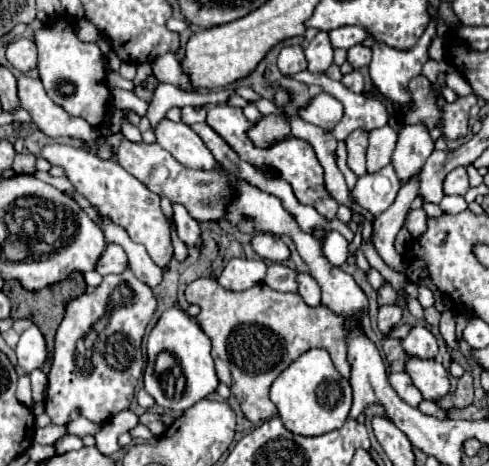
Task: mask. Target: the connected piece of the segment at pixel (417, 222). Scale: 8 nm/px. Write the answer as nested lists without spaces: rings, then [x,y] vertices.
[[[416,208],[416,210],[410,210],[408,212],[408,218],[406,218],[406,228],[412,236],[420,236],[424,230],[426,230],[426,212],[422,208]]]

